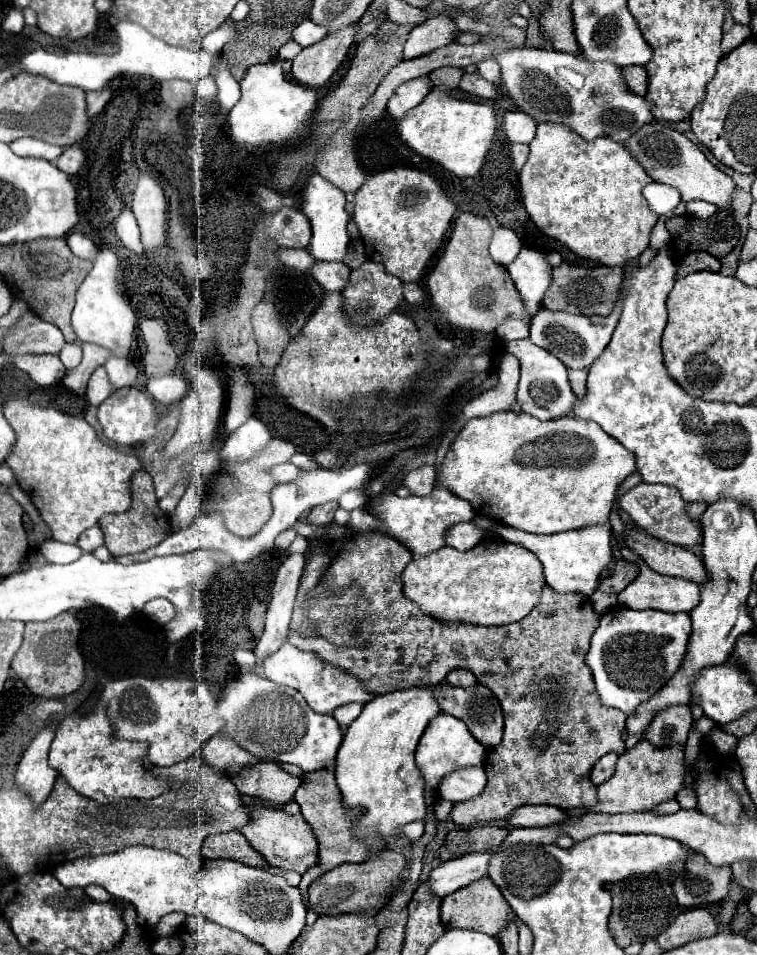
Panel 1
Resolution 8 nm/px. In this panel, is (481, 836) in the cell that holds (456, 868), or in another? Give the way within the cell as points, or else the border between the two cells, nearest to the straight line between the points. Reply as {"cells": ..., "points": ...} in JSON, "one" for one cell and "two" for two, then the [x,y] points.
{"cells":"two","points":[[442,862],[450,861],[451,859],[458,859],[459,857],[463,857],[463,855],[468,855],[469,853],[490,851],[503,845]]}

